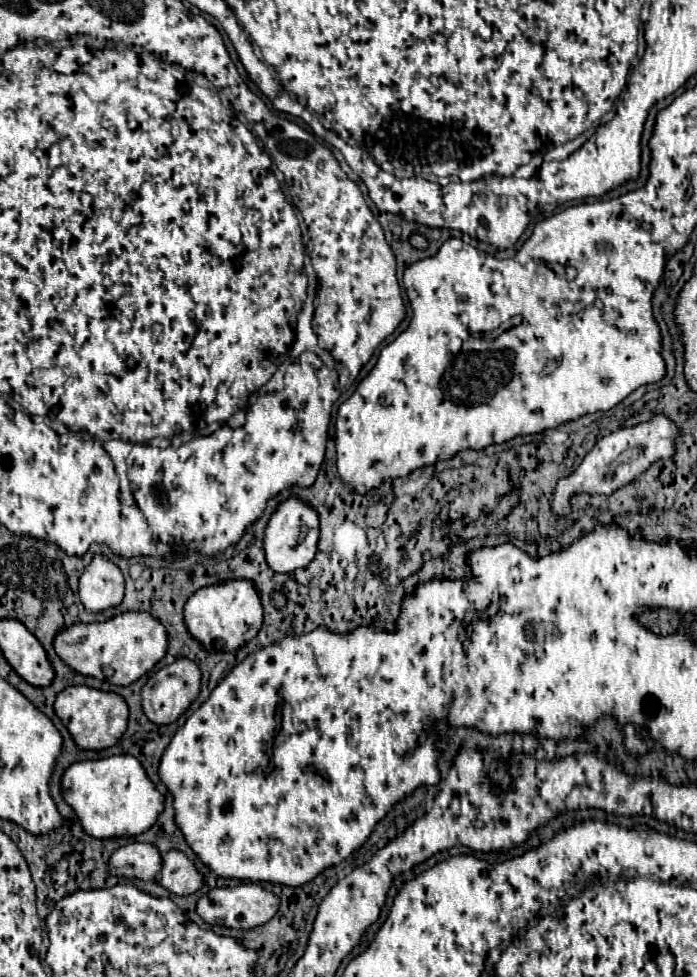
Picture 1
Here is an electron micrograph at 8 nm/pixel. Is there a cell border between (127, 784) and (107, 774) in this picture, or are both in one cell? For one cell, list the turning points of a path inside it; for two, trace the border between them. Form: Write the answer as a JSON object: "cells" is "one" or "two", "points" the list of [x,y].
{"cells":"one","points":[[117,778]]}

